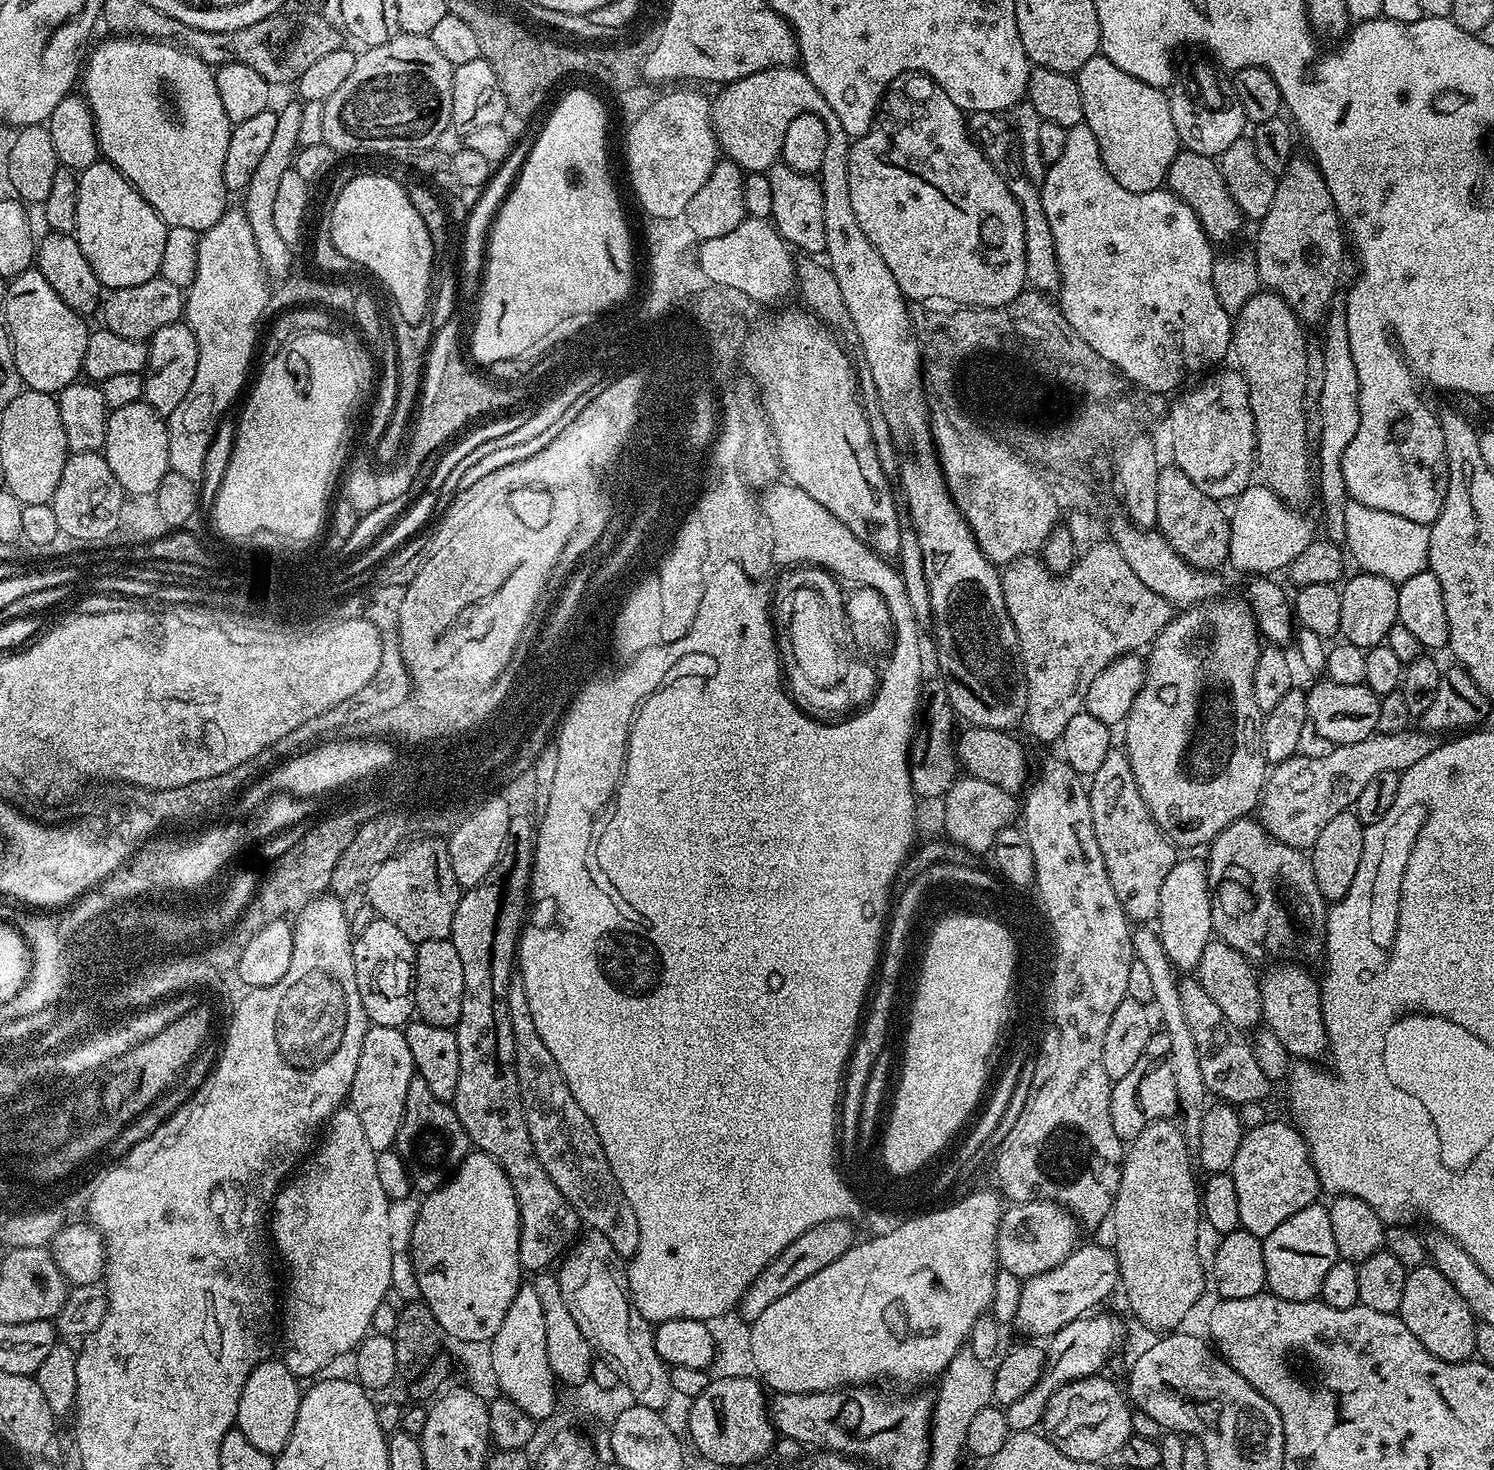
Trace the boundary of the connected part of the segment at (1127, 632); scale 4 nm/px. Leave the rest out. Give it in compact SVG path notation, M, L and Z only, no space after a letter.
M1115 543L1100 544L1097 548L1089 547L1082 558L1083 564L1074 566L1064 575L1056 575L1050 571L1048 565L1043 559L1037 558L1035 555L1020 555L1012 563L1003 569L1000 577L1000 585L1002 586L1002 594L1006 602L1006 610L1010 614L1010 622L1014 622L1014 630L1018 634L1018 642L1020 643L1020 657L1024 660L1024 681L1026 682L1026 690L1028 691L1028 701L1026 702L1026 725L1028 724L1028 732L1036 740L1048 744L1059 741L1062 730L1066 730L1070 718L1074 718L1074 714L1078 714L1084 706L1084 695L1090 686L1090 682L1094 682L1094 678L1098 678L1098 674L1102 674L1102 670L1106 670L1106 666L1110 666L1118 658L1123 656L1131 656L1139 653L1139 648L1147 649L1152 641L1159 636L1174 615L1173 605L1168 603L1166 598L1162 598L1158 594L1154 594L1154 590L1147 588L1142 581L1139 580L1138 574L1134 574L1134 570L1130 570L1130 562L1126 562L1126 558Z

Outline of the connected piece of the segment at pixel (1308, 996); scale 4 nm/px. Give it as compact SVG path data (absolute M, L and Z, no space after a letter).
M1303 963L1281 964L1284 964L1281 968L1270 969L1259 981L1263 1023L1267 1031L1275 1034L1278 1042L1286 1046L1289 1057L1299 1058L1304 1062L1319 1061L1319 1056L1328 1052L1328 1035L1322 1018L1320 985L1317 977L1312 977L1304 969L1307 967Z

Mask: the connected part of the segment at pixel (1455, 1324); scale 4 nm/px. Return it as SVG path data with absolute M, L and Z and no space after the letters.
M1431 1266L1413 1268L1406 1278L1406 1290L1402 1290L1402 1306L1398 1313L1406 1322L1410 1334L1438 1358L1459 1364L1462 1360L1473 1359L1476 1351L1476 1325L1470 1306L1462 1302L1462 1294L1442 1273Z

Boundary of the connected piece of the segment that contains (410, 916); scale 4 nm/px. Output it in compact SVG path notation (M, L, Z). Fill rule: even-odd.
M447 843L413 848L399 860L385 864L376 877L366 883L366 902L377 917L394 922L415 945L451 937L454 910L458 910L461 895L462 889L450 866Z

